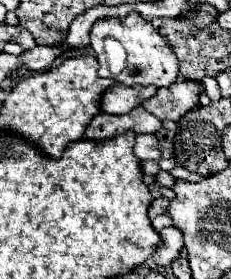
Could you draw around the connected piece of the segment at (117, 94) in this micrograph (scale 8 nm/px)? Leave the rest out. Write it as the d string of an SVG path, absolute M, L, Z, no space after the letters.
M115 83L101 95L99 107L101 107L101 111L111 113L111 115L125 115L131 109L139 107L149 97L153 97L155 93L157 93L157 89L153 89L153 85L149 85L145 89L133 89L133 87Z

